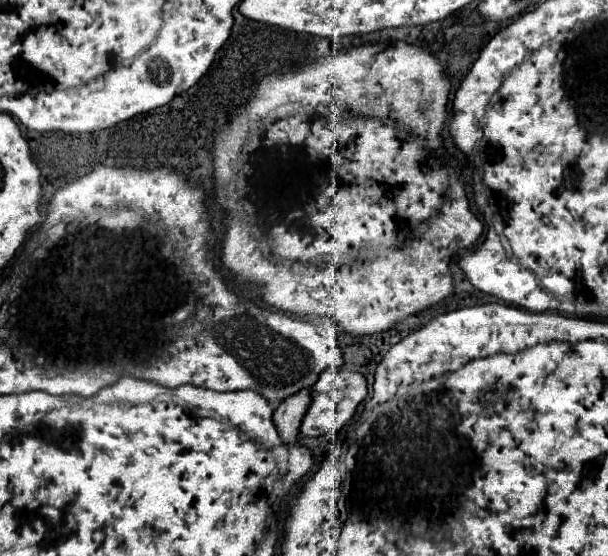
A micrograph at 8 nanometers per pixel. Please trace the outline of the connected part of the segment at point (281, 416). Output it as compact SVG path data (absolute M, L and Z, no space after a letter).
M301 390L297 392L297 396L289 396L289 400L283 400L275 410L273 422L285 444L295 444L299 440L299 426L309 408L309 402L309 390Z

